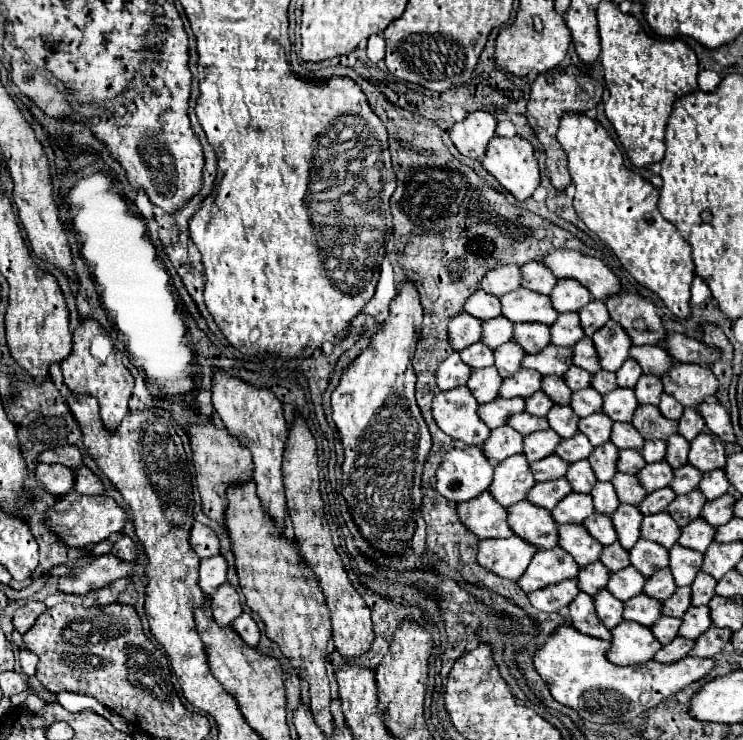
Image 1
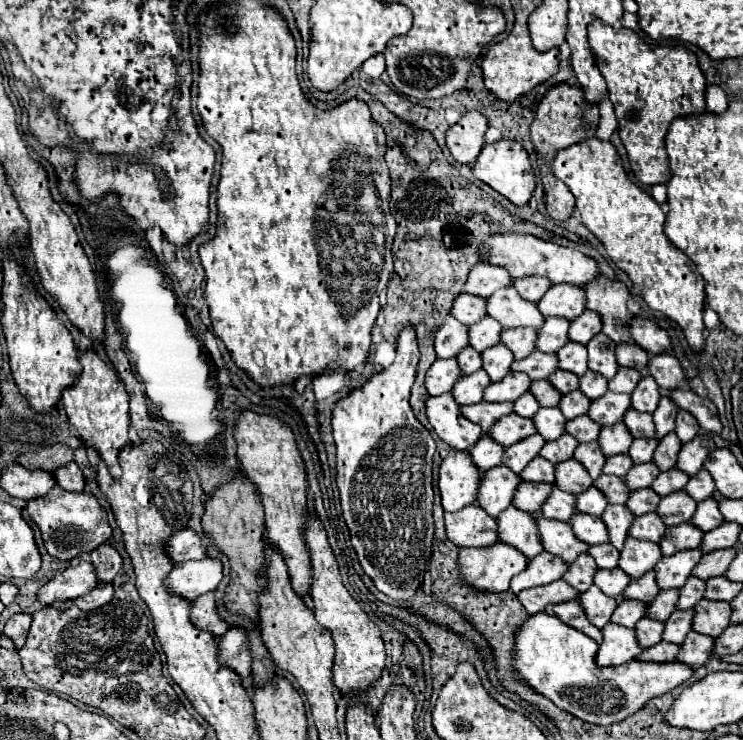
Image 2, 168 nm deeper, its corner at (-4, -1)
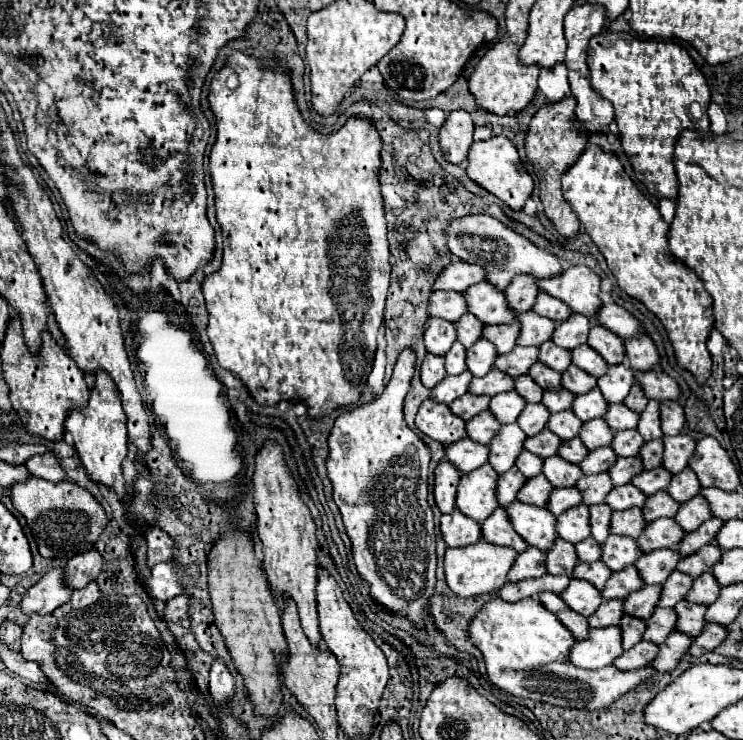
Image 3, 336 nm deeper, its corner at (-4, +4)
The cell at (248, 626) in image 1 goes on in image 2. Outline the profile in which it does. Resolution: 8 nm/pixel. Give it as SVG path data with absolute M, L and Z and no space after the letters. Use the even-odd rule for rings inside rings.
M232 627L224 637L222 637L222 643L220 643L220 659L230 667L234 667L234 671L246 679L252 675L252 651L250 651L250 641L248 641L248 633L244 627Z

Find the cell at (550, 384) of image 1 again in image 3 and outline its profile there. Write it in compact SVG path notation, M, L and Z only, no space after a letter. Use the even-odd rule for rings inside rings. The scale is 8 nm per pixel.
M528 374L514 378L514 390L516 390L526 402L540 402L540 400L542 400L542 388L538 388L538 384L536 384Z

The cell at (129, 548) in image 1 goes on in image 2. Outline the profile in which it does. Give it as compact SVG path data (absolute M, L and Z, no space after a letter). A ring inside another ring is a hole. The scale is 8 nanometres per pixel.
M104 543L98 549L94 549L90 553L90 561L96 567L100 583L112 581L116 577L116 573L122 569L122 557L110 543Z

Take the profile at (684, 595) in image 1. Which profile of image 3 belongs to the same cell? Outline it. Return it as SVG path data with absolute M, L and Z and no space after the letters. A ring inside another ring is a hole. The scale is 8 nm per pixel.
M642 586L638 592L630 592L630 596L624 598L624 614L648 620L656 608L660 592L662 586Z

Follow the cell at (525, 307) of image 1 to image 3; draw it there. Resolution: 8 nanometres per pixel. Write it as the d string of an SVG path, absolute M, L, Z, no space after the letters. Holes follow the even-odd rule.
M488 282L466 288L464 298L468 312L482 320L482 324L506 324L516 320L516 314L510 312L504 294Z

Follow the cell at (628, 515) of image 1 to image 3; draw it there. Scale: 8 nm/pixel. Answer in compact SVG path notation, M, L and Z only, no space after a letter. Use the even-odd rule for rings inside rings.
M606 504L590 506L590 532L598 544L602 544L602 540L606 540L610 534L610 516L612 510Z

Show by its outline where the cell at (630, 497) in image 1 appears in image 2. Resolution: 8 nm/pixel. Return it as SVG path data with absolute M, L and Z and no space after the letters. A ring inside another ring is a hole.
M600 475L600 477L594 481L594 487L602 489L602 491L606 493L606 497L608 497L610 503L620 503L620 505L624 505L624 503L628 501L630 493L632 493L630 489L626 489L624 479L614 477L614 475Z

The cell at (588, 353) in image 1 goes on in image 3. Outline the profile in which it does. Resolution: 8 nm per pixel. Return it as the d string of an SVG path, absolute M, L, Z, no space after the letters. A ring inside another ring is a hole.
M546 342L546 344L540 344L540 362L550 366L552 370L556 372L564 372L572 362L570 362L570 352L566 348L560 348L556 346L554 342Z

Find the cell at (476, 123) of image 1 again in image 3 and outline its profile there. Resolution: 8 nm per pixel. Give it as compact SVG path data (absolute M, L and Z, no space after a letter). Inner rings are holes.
M454 110L448 114L440 128L440 148L450 164L464 164L472 146L474 124L466 110Z

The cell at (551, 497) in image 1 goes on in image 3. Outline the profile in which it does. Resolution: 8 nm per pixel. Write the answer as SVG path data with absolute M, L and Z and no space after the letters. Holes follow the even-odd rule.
M510 468L510 472L504 472L498 476L498 488L496 488L496 496L498 496L498 504L506 506L510 502L516 500L518 490L522 488L522 484L526 482L526 476L522 476L522 472L518 472L518 468Z

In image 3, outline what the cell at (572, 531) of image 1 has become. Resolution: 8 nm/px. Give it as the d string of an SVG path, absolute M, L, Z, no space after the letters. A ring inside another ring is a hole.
M514 500L514 504L508 504L504 510L512 528L528 546L536 546L546 552L558 538L556 516L552 516L546 508L534 508L532 504L522 504Z

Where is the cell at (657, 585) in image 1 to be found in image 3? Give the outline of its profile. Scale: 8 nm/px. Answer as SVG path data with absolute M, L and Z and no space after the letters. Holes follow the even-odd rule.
M630 566L630 568L624 568L622 572L612 572L610 580L606 582L606 588L602 588L600 594L602 594L604 600L610 600L610 598L622 600L630 592L634 592L634 590L638 590L642 586L644 586L644 582L640 580L638 570Z

